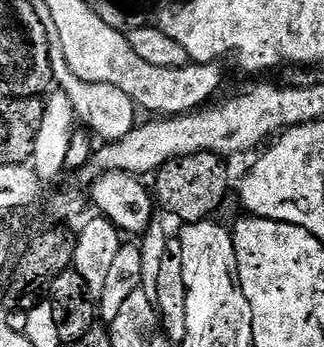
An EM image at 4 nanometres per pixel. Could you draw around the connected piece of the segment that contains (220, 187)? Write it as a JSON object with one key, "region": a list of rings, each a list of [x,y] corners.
{"region":[[[196,153],[167,162],[155,175],[154,194],[159,207],[184,224],[207,221],[213,215],[212,209],[221,206],[228,192],[228,170],[224,162],[221,155],[214,153]]]}

